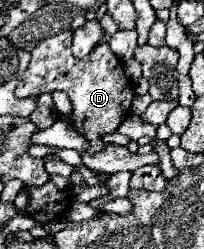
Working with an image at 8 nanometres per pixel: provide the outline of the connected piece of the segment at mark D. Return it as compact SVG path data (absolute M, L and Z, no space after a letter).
M64 30L40 42L40 46L32 50L30 64L16 86L16 96L28 98L28 96L40 96L42 92L54 92L54 90L66 92L70 102L74 104L74 110L68 116L64 116L64 120L90 140L90 150L88 150L90 154L102 152L108 144L104 144L100 136L118 130L124 116L130 114L134 92L132 88L128 88L128 78L124 76L122 62L116 58L116 54L110 50L108 44L98 44L88 54L88 58L82 60L74 58L70 46L72 46L72 30Z

